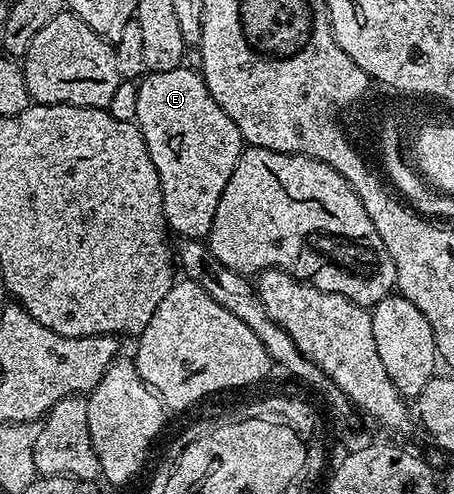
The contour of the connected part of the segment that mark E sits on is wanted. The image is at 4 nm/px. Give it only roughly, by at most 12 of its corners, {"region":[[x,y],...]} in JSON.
{"region":[[199,71],[148,72],[134,122],[180,238],[245,147]]}

